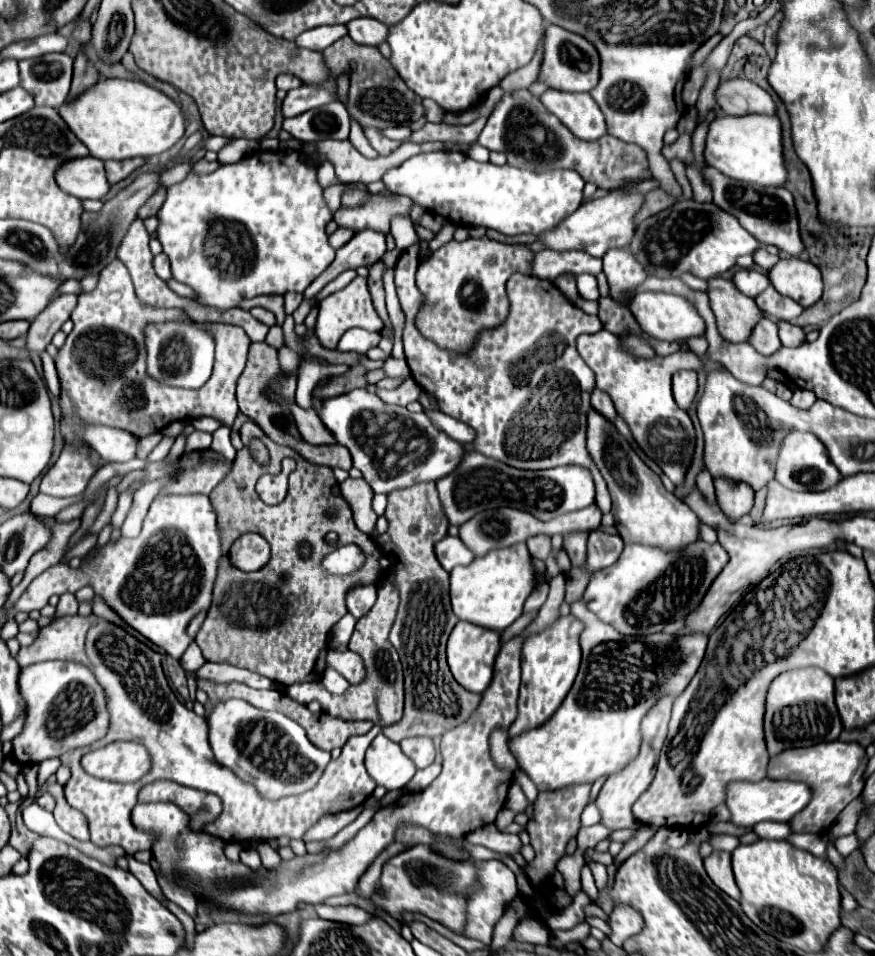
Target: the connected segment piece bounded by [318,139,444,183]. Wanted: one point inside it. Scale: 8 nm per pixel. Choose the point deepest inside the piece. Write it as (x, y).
(350, 166)

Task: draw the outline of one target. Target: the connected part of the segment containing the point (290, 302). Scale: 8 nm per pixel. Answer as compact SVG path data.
M288 292L284 295L284 311L286 315L292 314L301 304L303 294Z

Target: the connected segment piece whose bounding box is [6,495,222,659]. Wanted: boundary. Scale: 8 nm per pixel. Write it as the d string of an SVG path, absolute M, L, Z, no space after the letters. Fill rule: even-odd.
M164 495L158 497L144 519L144 529L140 537L136 539L118 539L114 545L104 545L98 549L96 557L80 567L70 569L68 565L54 565L46 569L42 575L38 575L28 589L20 595L20 599L6 611L6 621L14 619L16 613L24 611L30 613L34 609L42 609L52 595L62 595L64 591L76 593L84 585L92 585L98 595L104 597L104 601L118 611L118 615L136 631L140 631L146 639L162 647L170 657L180 659L184 651L194 641L188 637L188 621L196 617L196 613L204 613L210 609L212 603L212 589L220 567L220 529L216 521L216 511L210 505L210 499L206 495Z

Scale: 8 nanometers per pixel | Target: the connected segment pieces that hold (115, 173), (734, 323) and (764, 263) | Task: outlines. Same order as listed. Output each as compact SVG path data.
M134 157L134 159L126 159L126 161L106 161L108 181L118 183L118 181L126 179L132 171L142 167L144 163L146 163L146 159L142 159L142 157Z
M726 277L708 279L708 297L720 335L730 343L746 341L762 317L754 299L740 293Z
M764 247L758 249L758 251L754 253L754 263L760 265L764 271L770 271L772 265L776 265L778 261L780 261L780 257L778 257L778 255L770 255Z

